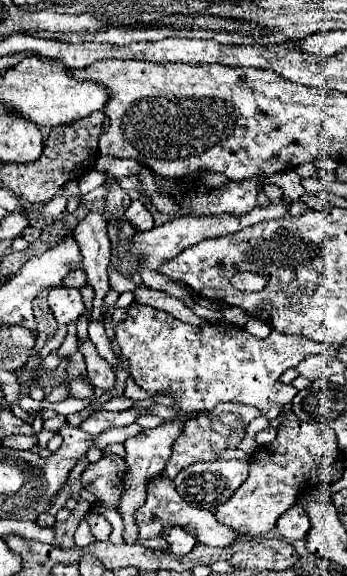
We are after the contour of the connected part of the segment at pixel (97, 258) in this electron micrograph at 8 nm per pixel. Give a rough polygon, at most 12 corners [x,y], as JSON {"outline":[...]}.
{"outline":[[90,210],[74,228],[82,268],[94,288],[92,320],[106,316],[110,240],[104,214]]}

